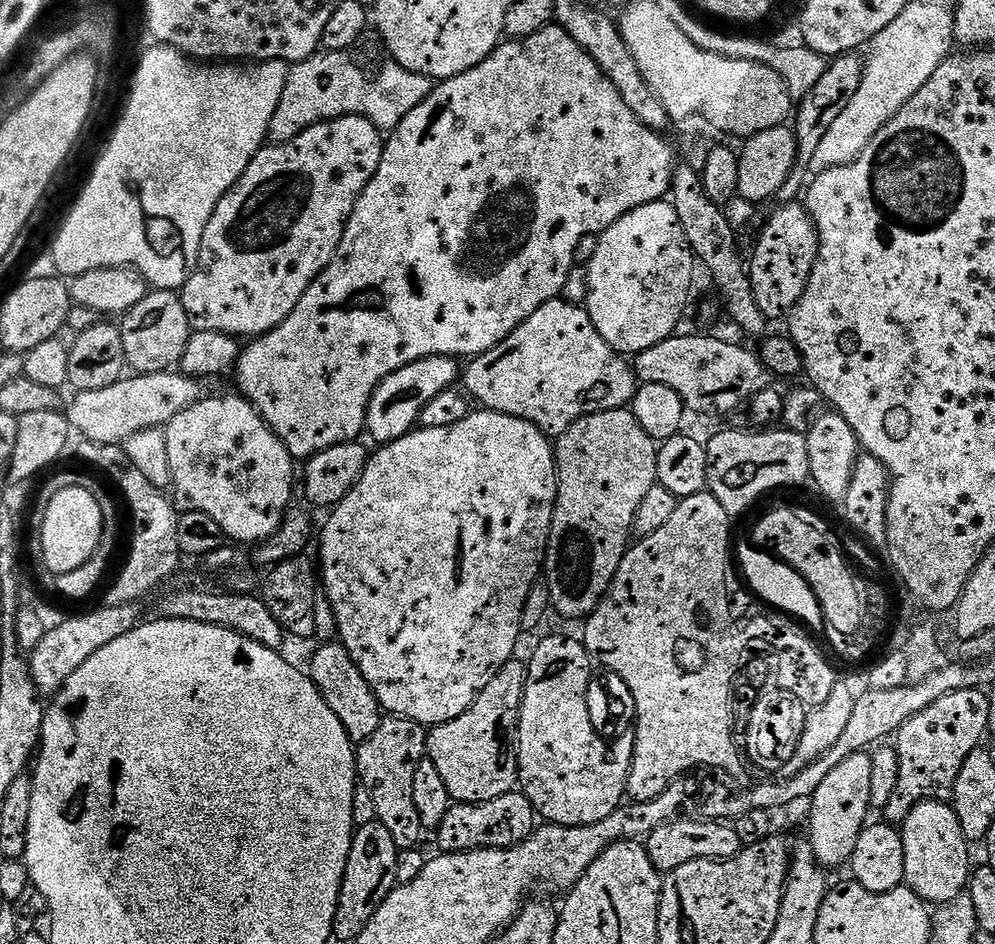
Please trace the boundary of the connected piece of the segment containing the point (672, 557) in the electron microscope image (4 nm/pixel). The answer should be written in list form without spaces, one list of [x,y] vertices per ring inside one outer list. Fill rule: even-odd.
[[[711,491],[681,499],[666,526],[648,532],[645,540],[637,539],[629,547],[612,587],[583,625],[582,643],[588,655],[599,663],[601,660],[611,675],[620,676],[633,695],[636,741],[626,792],[635,803],[657,800],[671,784],[687,777],[691,768],[736,768],[740,764],[732,741],[734,717],[727,710],[728,683],[737,667],[736,660],[740,660],[740,640],[732,636],[728,608],[724,608],[728,531],[733,526],[728,511]]]

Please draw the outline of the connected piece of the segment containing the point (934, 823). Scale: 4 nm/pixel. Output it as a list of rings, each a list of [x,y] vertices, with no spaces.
[[[924,800],[915,804],[899,833],[904,851],[904,884],[907,887],[932,906],[949,904],[954,898],[965,895],[970,877],[970,841],[964,836],[951,803]]]

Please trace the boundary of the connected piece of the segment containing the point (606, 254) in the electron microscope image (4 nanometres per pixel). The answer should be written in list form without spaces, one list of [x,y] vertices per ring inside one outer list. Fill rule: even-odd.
[[[667,199],[655,200],[646,206],[630,210],[614,226],[599,233],[588,264],[588,301],[586,307],[598,334],[621,354],[635,354],[658,346],[666,338],[677,335],[684,307],[688,304],[688,291],[692,288],[694,253],[686,234],[679,224],[675,206]]]

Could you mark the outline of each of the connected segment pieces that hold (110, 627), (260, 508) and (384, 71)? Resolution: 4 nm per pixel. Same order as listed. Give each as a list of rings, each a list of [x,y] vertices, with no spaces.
[[[136,604],[97,608],[97,612],[88,612],[85,616],[72,616],[69,620],[54,625],[53,628],[51,625],[45,631],[42,642],[31,652],[29,668],[40,694],[59,692],[61,686],[70,678],[70,674],[74,674],[74,670],[82,666],[82,662],[98,654],[102,646],[110,646],[114,638],[122,638],[122,634],[130,634],[130,630],[134,630],[142,620]]]
[[[235,394],[236,396],[212,396],[203,398],[192,404],[189,408],[182,410],[181,413],[175,414],[164,428],[164,437],[166,438],[166,458],[170,458],[170,474],[174,485],[174,492],[177,492],[182,499],[188,503],[187,507],[193,512],[201,512],[209,515],[218,526],[225,537],[229,541],[237,540],[240,544],[252,544],[251,546],[259,545],[261,542],[267,542],[276,535],[276,531],[280,529],[284,523],[286,509],[288,503],[292,500],[292,464],[294,457],[288,453],[288,448],[280,441],[278,434],[274,434],[274,430],[270,425],[260,417],[260,412],[256,405],[251,400],[245,400],[243,395]]]
[[[361,39],[359,44],[341,52],[317,51],[309,60],[289,67],[278,110],[274,110],[268,127],[272,144],[290,142],[306,129],[339,116],[361,116],[381,130],[391,130],[432,93],[433,81],[406,70],[383,43],[368,39]]]

